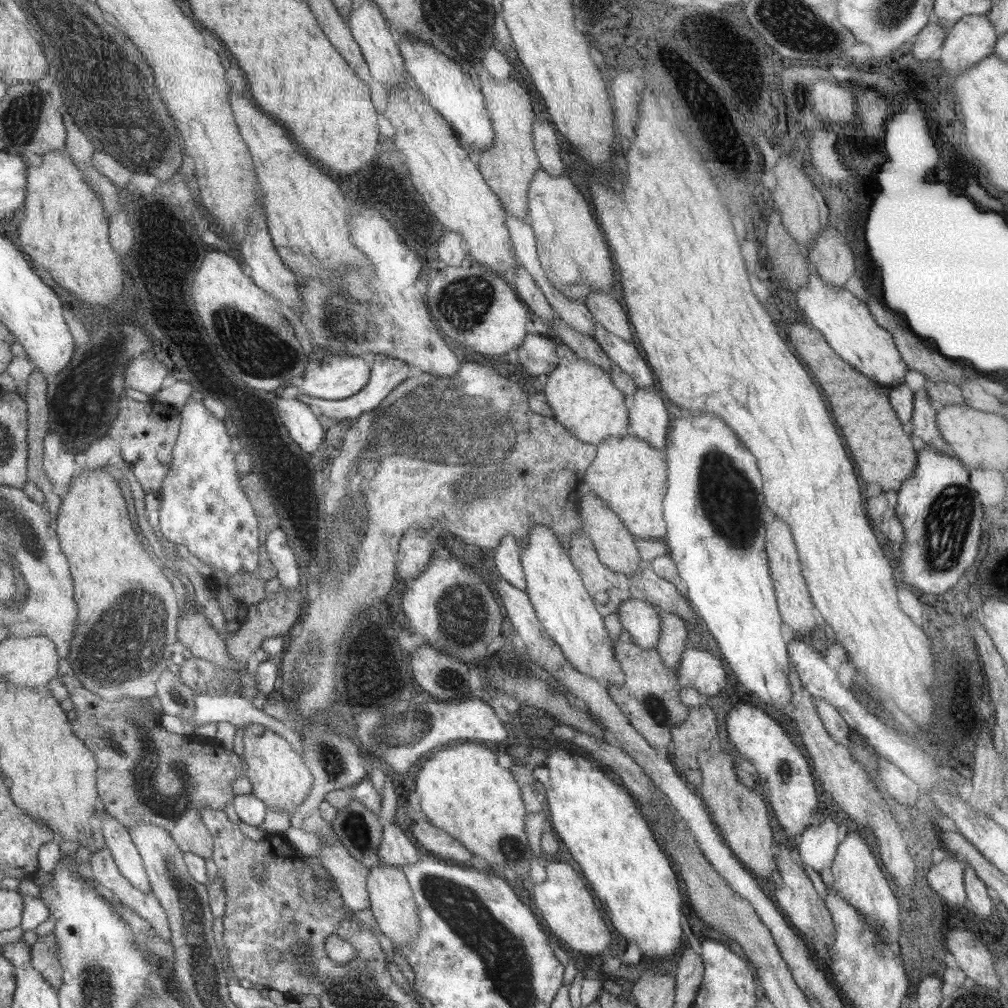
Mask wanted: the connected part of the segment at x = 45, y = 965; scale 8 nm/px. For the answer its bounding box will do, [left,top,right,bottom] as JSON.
[33,930,65,990]

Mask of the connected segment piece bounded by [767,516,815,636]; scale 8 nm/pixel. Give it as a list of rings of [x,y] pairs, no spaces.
[[[771,516],[771,522],[767,522],[767,560],[771,560],[771,578],[775,582],[775,594],[779,596],[779,610],[783,614],[783,622],[787,622],[787,626],[791,630],[795,630],[801,636],[811,636],[809,632],[813,630],[815,622],[813,622],[813,606],[811,604],[811,594],[807,594],[807,584],[805,578],[801,578],[803,568],[801,568],[801,560],[797,560],[795,552],[795,542],[791,536],[791,528],[787,528],[787,524],[783,520],[775,520],[775,516]]]

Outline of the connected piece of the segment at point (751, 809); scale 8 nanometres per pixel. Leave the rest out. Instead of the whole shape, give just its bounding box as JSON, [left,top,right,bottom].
[699,754,777,886]

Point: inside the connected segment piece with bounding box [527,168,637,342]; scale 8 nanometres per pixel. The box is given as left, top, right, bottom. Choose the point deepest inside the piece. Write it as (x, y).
(578, 258)

